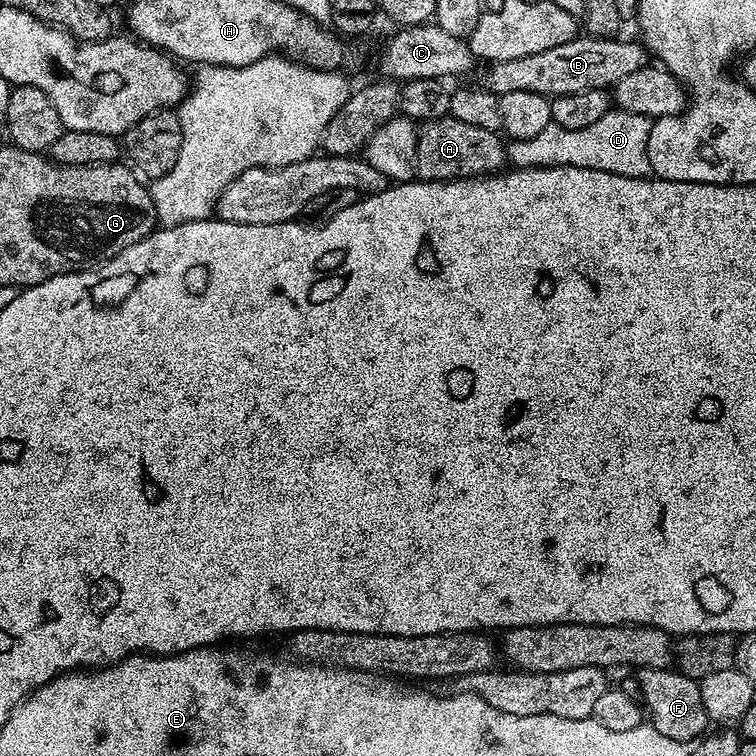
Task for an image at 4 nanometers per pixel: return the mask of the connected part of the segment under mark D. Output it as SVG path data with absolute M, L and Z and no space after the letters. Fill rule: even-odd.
M613 110L602 114L598 122L583 130L566 130L551 123L546 130L534 134L534 138L509 139L508 164L512 168L553 168L554 166L578 166L586 170L606 170L626 178L643 180L652 176L648 164L648 139L652 120L642 114Z

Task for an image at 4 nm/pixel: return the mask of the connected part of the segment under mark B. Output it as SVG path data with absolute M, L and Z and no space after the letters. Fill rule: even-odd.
M580 34L575 40L550 46L550 50L526 54L526 58L494 60L483 65L478 84L499 97L514 94L514 90L526 90L549 98L599 88L612 90L622 78L634 74L634 70L642 70L650 60L648 49L639 39L620 39Z

